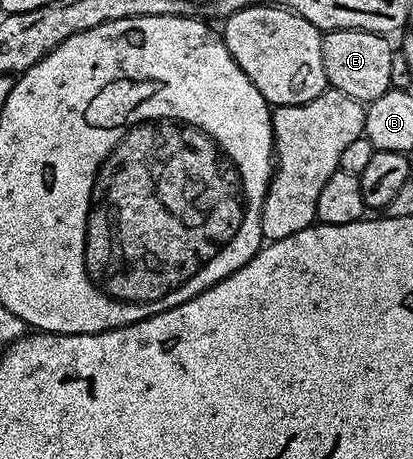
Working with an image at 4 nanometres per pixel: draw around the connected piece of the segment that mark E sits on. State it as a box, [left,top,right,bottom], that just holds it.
[323,30,393,103]

